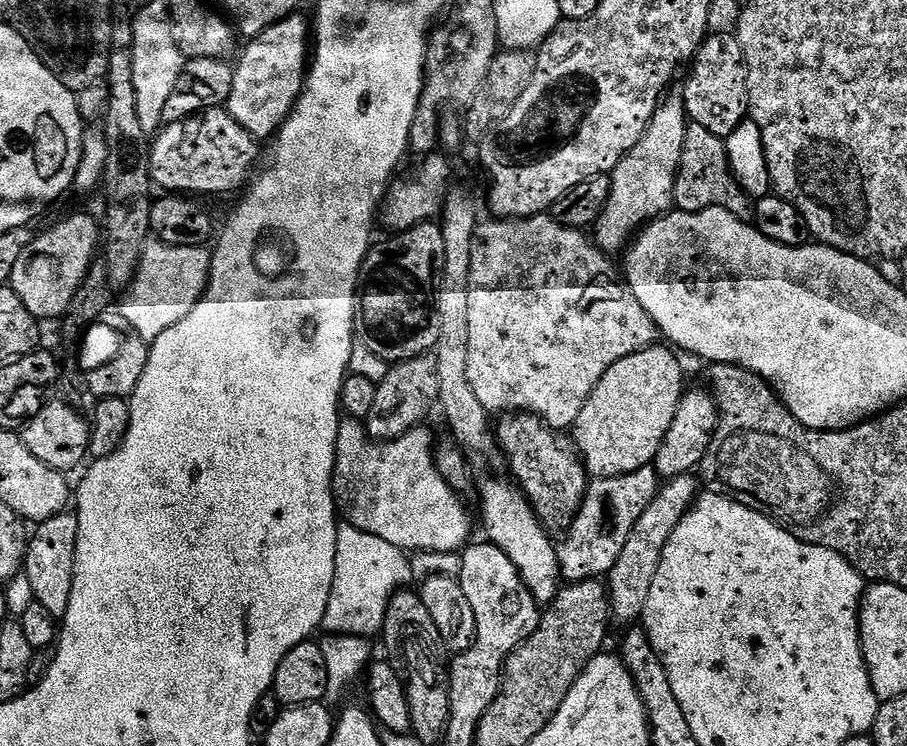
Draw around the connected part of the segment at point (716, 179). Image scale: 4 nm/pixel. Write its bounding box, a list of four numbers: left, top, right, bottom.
[672,123,754,221]

